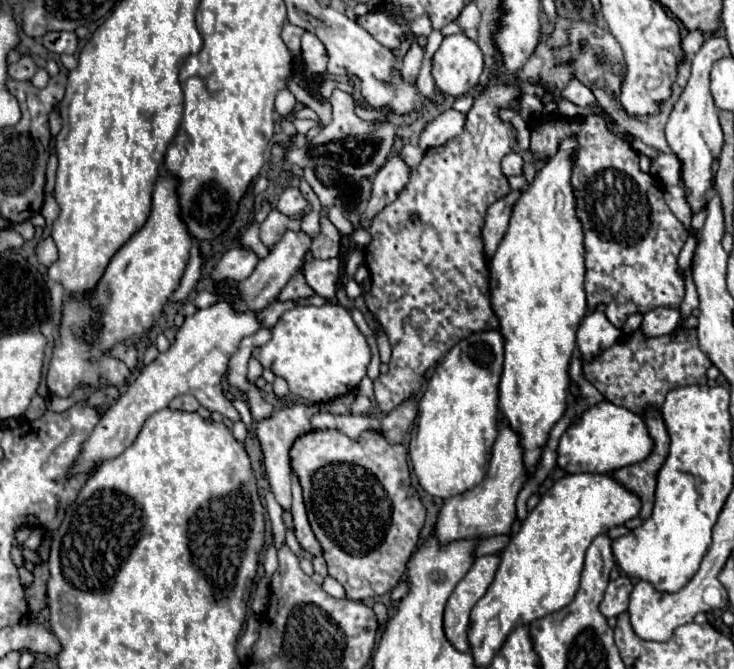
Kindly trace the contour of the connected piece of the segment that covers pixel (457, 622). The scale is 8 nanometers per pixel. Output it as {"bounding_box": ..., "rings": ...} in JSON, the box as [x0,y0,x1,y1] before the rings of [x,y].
{"bounding_box":[445,554,499,652],"rings":[[[487,554],[475,560],[465,578],[455,586],[453,594],[445,606],[445,634],[449,642],[459,652],[469,652],[469,626],[471,626],[471,608],[485,594],[499,566],[497,554]]]}

